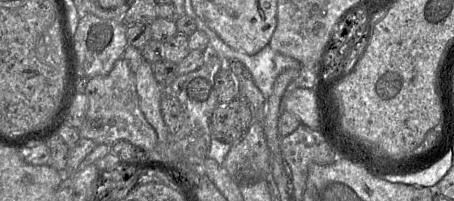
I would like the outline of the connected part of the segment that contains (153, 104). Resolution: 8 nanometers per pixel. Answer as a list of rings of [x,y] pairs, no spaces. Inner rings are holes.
[[[143,61],[134,73],[134,78],[141,112],[155,130],[158,142],[165,142],[169,131],[160,111],[164,89],[155,80],[151,63]]]

